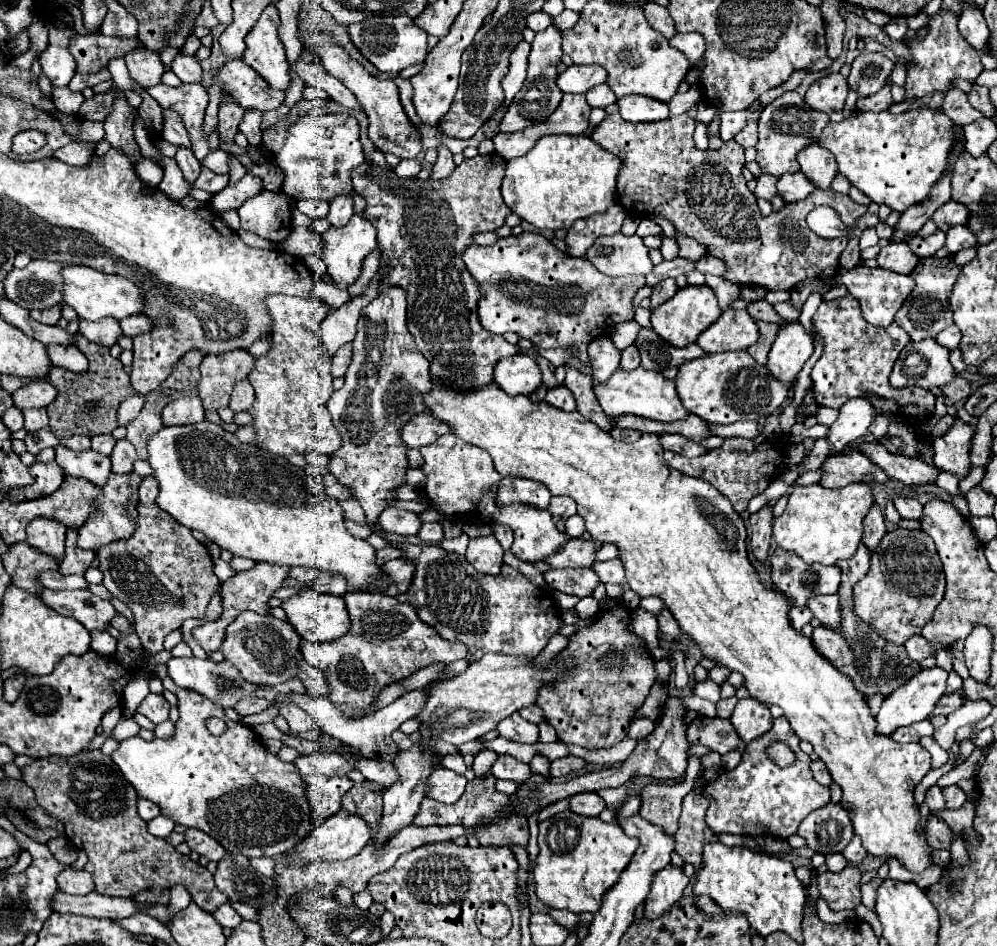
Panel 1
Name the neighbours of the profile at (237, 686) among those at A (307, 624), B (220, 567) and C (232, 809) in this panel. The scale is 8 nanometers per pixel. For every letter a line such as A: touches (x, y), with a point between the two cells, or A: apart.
A: apart
B: apart
C: touches (194, 692)

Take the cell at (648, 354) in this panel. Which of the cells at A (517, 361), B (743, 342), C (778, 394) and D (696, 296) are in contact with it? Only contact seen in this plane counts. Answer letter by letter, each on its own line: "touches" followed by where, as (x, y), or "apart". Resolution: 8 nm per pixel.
A: apart
B: touches (700, 347)
C: touches (693, 358)
D: touches (668, 341)

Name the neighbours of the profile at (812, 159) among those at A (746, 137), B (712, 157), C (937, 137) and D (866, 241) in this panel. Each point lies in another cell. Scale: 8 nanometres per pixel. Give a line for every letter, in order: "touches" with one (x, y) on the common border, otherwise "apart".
A: apart
B: touches (822, 188)
C: touches (831, 153)
D: apart

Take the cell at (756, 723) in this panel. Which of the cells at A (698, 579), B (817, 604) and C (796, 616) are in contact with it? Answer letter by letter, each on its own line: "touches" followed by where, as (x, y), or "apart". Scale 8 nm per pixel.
A: touches (759, 701)
B: apart
C: apart

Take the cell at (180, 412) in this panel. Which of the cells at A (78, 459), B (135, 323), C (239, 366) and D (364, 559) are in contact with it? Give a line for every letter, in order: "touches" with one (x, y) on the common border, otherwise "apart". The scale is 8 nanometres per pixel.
A: apart
B: apart
C: touches (202, 403)
D: touches (184, 424)

